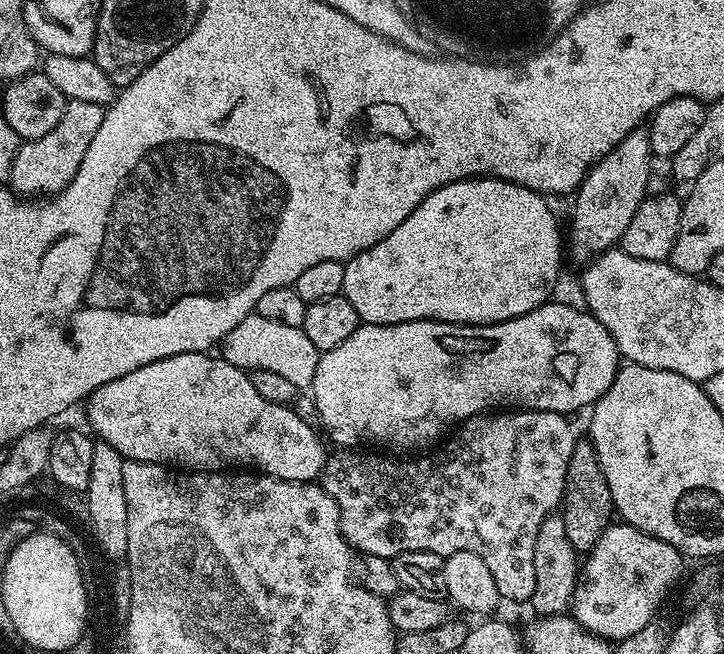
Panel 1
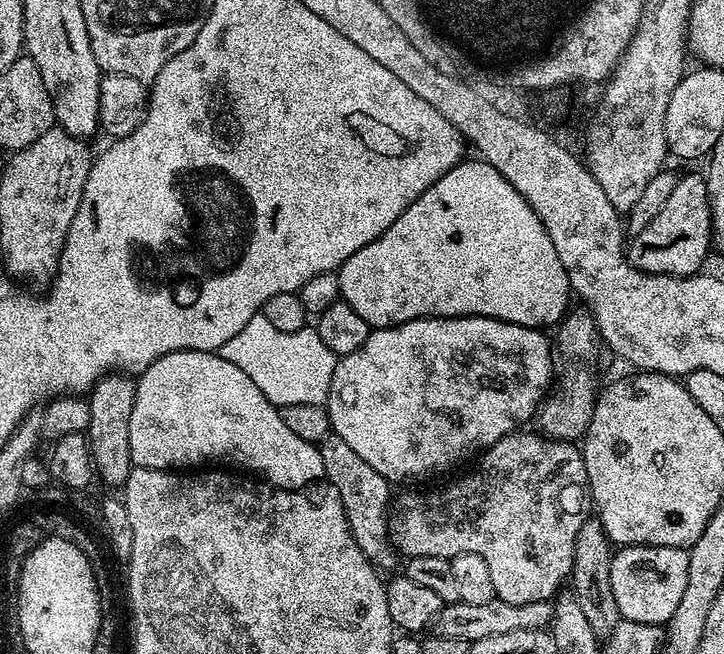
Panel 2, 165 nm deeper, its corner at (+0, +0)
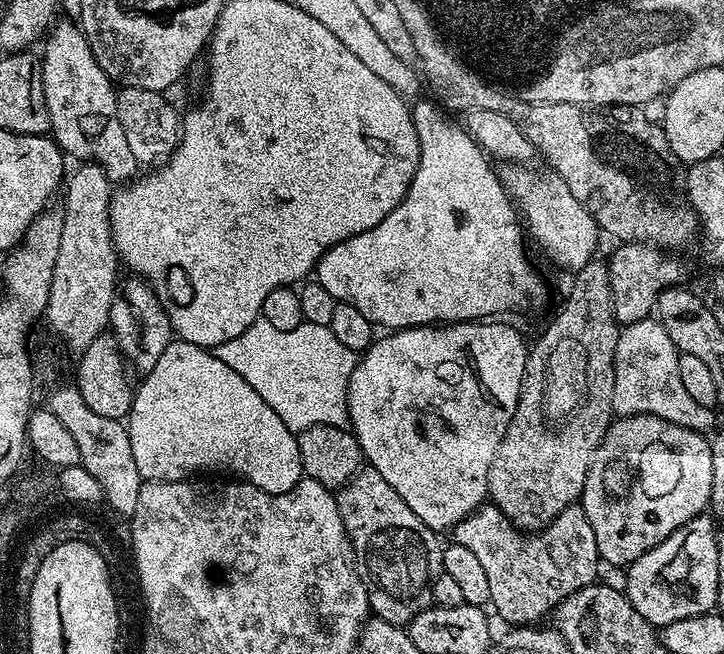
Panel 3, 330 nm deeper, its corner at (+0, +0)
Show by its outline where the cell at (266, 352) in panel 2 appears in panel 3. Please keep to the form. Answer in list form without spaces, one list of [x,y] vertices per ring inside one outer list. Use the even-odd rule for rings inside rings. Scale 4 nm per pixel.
[[[263,318],[256,320],[238,338],[222,342],[214,350],[230,370],[242,374],[266,401],[266,406],[297,433],[310,426],[345,427],[348,419],[348,383],[354,374],[357,353],[346,350],[328,326],[299,324],[294,330],[274,330]]]

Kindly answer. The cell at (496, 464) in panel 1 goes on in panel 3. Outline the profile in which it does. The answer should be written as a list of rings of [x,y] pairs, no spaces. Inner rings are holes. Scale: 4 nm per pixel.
[[[485,502],[476,511],[471,512],[462,522],[450,529],[451,543],[466,546],[482,562],[486,579],[490,581],[490,604],[496,607],[496,612],[508,623],[508,626],[532,626],[544,615],[551,613],[570,594],[593,583],[597,579],[596,567],[601,567],[602,561],[598,554],[598,546],[594,542],[594,530],[590,526],[590,518],[586,518],[583,507],[579,503],[570,505],[562,514],[552,519],[546,528],[535,534],[521,532],[512,525],[511,520],[498,510],[495,504]]]

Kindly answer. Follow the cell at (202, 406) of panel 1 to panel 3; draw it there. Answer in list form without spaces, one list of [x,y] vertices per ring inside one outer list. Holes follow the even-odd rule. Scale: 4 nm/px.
[[[179,338],[173,339],[172,343],[166,346],[166,350],[162,350],[162,358],[154,362],[154,370],[143,373],[141,380],[144,381],[141,382],[140,388],[138,384],[135,389],[132,408],[126,417],[126,427],[130,438],[130,450],[138,466],[138,474],[143,480],[187,480],[197,474],[227,474],[241,482],[258,486],[258,490],[266,490],[270,494],[282,494],[291,490],[304,476],[302,458],[298,454],[296,433],[288,429],[286,422],[282,422],[282,418],[278,418],[278,414],[274,414],[270,406],[266,406],[266,401],[258,394],[258,390],[254,390],[254,386],[250,386],[250,382],[242,378],[242,374],[230,370],[230,366],[226,366],[226,362],[222,362],[222,358],[218,358],[215,351],[200,348],[197,344],[191,344]]]

